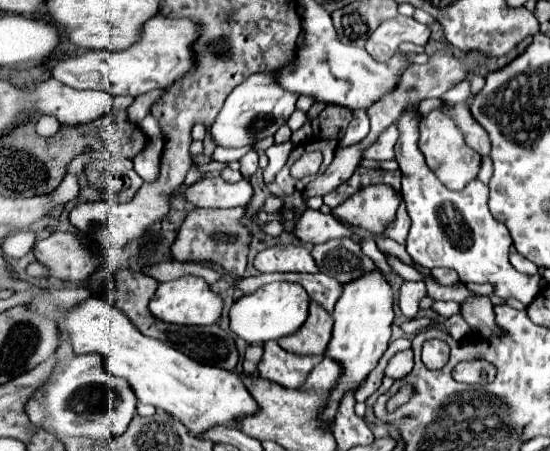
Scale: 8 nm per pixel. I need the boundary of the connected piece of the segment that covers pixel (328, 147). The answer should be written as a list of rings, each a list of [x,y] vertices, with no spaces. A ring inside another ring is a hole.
[[[313,141],[313,143],[309,143],[313,149],[319,149],[319,151],[323,151],[323,165],[321,165],[321,169],[319,169],[319,175],[327,169],[327,165],[331,163],[331,153],[335,151],[335,141]]]

